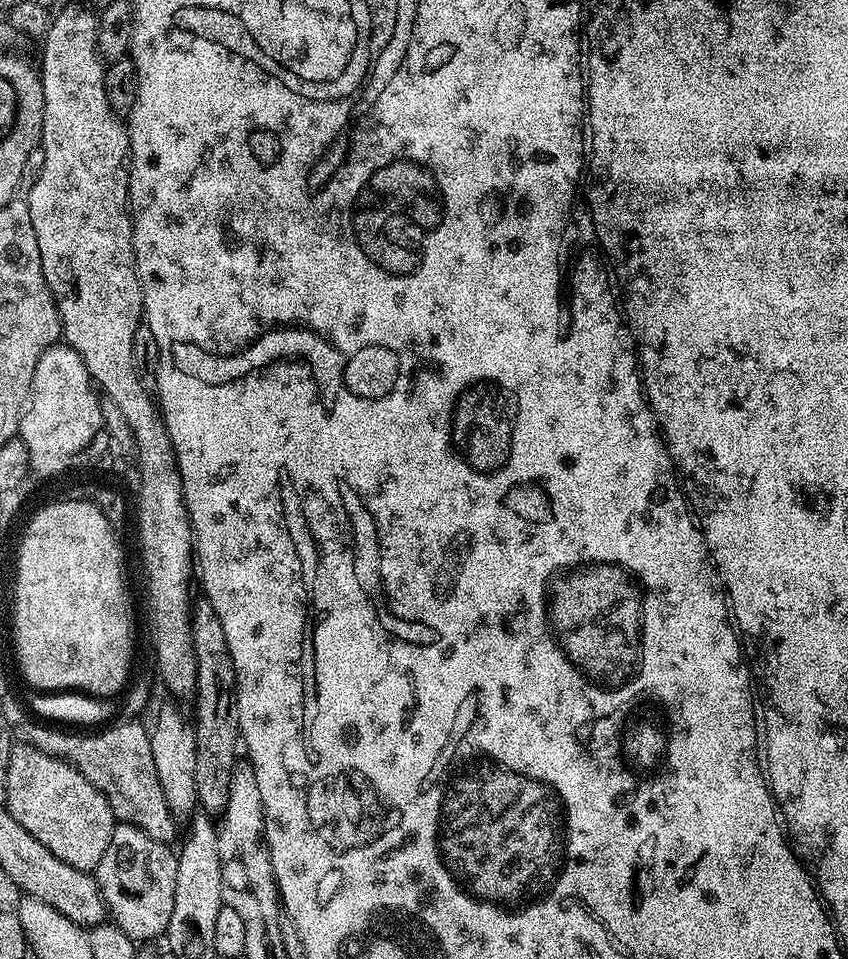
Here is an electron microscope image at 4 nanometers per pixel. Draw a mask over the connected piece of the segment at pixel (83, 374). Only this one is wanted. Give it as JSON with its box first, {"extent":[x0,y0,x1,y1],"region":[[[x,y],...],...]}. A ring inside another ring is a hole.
{"extent":[20,343,100,472],"region":[[[54,343],[42,358],[38,358],[38,366],[34,366],[30,403],[24,409],[20,429],[24,432],[24,439],[28,440],[24,448],[41,472],[56,472],[86,454],[90,437],[100,425],[99,400],[88,367],[69,344]]]}

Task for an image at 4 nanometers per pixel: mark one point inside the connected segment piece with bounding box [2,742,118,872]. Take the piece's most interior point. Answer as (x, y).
(74, 821)

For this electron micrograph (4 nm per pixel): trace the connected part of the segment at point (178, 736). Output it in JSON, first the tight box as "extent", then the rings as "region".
{"extent":[149,704,197,819],"region":[[[174,704],[164,705],[156,716],[156,724],[149,731],[151,757],[154,758],[155,774],[162,786],[163,797],[166,798],[168,811],[173,819],[189,819],[197,809],[197,787],[195,785],[195,755],[197,740],[195,727]]]}

